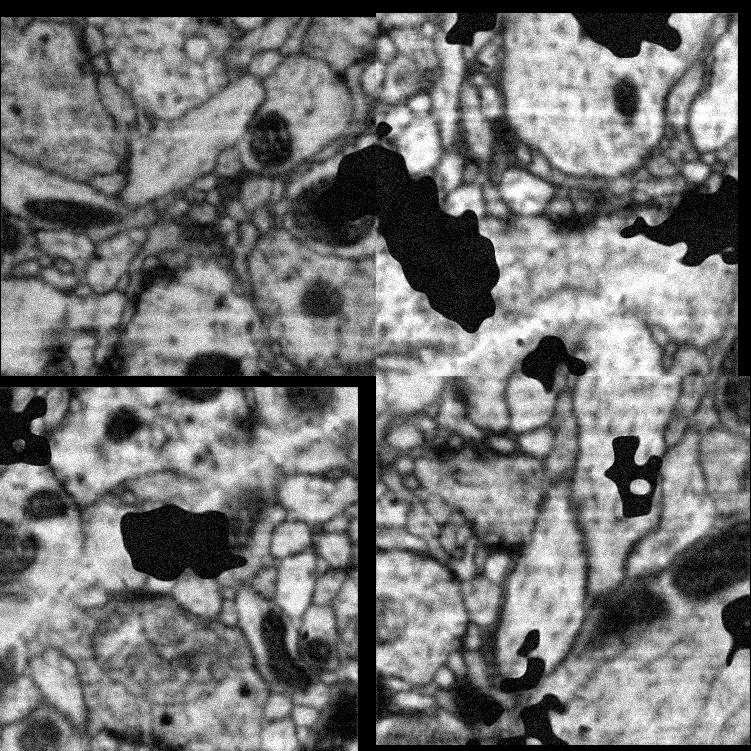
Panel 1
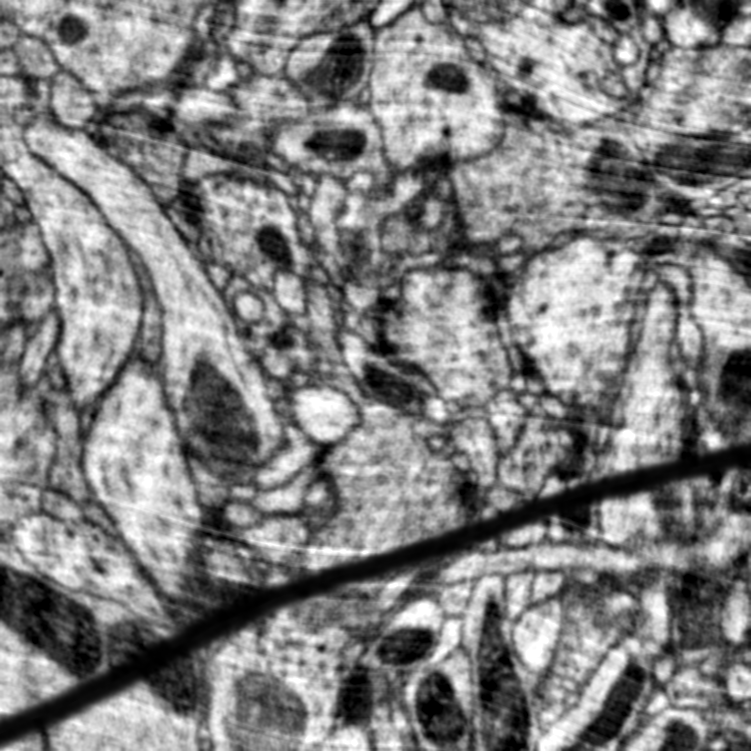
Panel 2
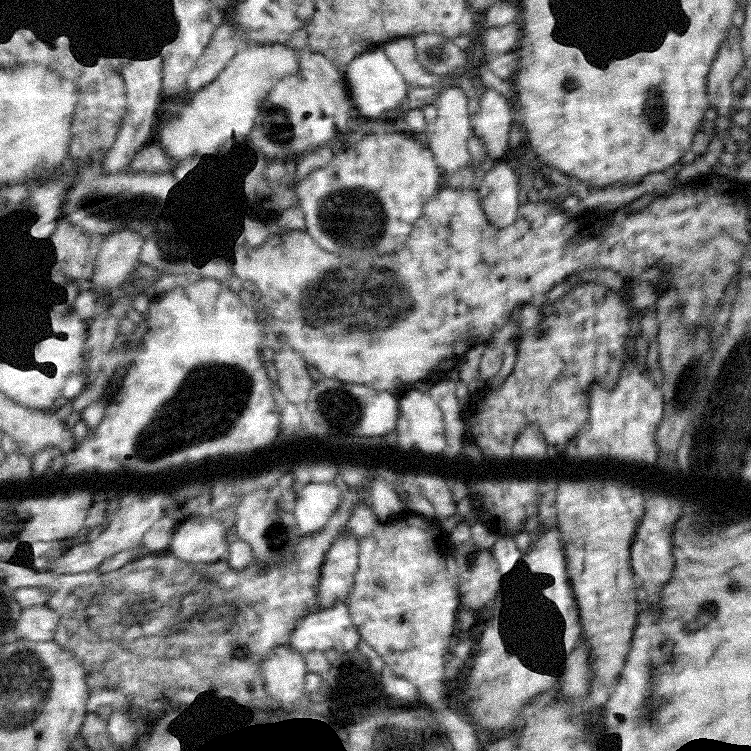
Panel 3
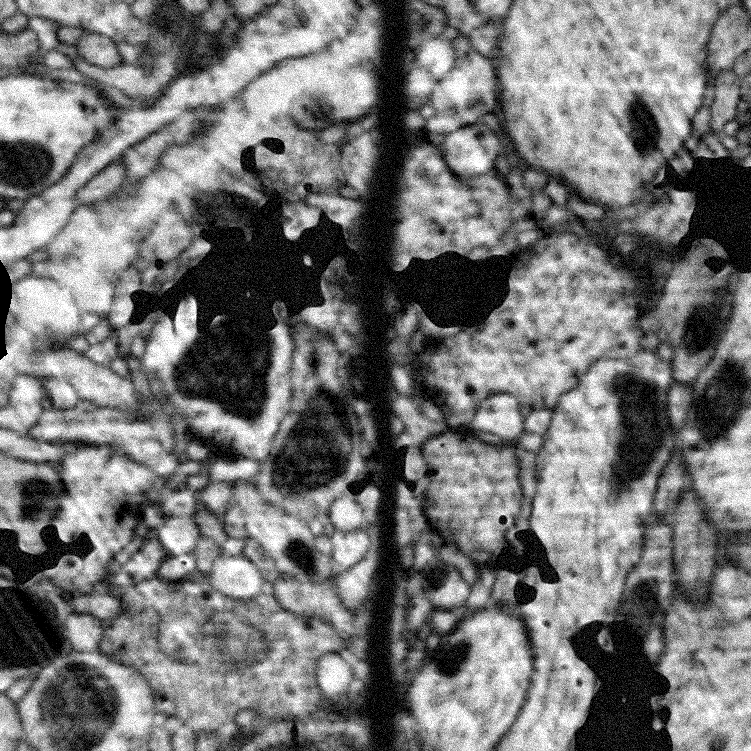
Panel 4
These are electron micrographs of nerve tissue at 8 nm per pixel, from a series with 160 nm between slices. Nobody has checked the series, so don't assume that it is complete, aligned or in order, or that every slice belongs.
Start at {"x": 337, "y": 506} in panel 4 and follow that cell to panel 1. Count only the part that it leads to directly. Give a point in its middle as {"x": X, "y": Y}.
{"x": 294, "y": 537}

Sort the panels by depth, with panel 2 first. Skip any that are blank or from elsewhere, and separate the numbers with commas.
2, 1, 3, 4

